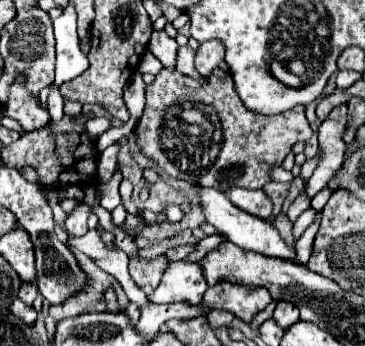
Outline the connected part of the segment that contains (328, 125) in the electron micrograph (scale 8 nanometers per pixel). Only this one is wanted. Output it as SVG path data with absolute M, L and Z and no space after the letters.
M346 104L336 106L328 118L322 122L318 130L318 140L322 148L322 160L314 174L308 180L306 196L312 200L316 192L320 192L328 182L334 178L334 174L342 168L342 154L346 150L344 142L344 130L346 130Z

